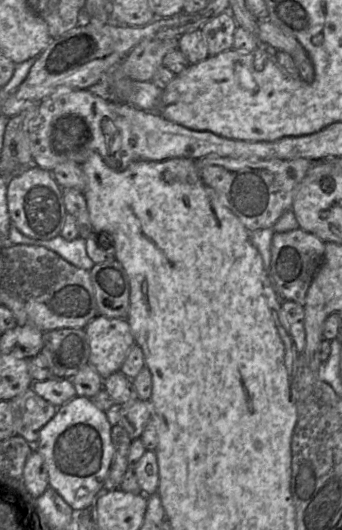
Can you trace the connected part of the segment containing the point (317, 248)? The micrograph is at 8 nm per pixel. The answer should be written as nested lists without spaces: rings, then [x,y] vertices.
[[[302,229],[276,233],[271,242],[269,278],[282,301],[294,301],[304,306],[308,289],[325,255],[325,242]]]

